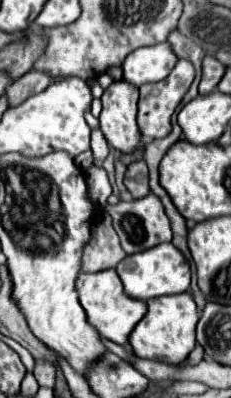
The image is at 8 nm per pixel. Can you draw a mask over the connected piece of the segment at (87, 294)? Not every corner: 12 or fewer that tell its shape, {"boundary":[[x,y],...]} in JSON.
{"boundary":[[116,269],[80,273],[88,323],[126,345],[146,303],[124,293]]}

